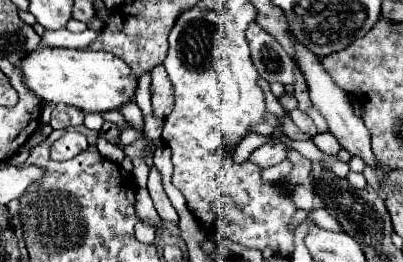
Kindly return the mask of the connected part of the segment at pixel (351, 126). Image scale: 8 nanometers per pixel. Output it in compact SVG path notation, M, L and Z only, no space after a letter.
M292 37L292 43L294 43L294 61L298 63L298 69L302 71L304 79L306 79L312 105L324 115L330 133L340 141L340 145L342 145L350 155L358 155L358 157L362 157L368 165L380 167L380 165L374 161L374 155L372 155L372 149L370 149L370 131L366 129L366 125L362 123L362 119L354 113L352 105L350 105L350 97L334 83L334 79L332 79L332 77L328 75L328 71L324 69L322 61L320 61L314 53L310 53L310 49L304 49L304 45L302 45L300 41L296 41L294 37Z

